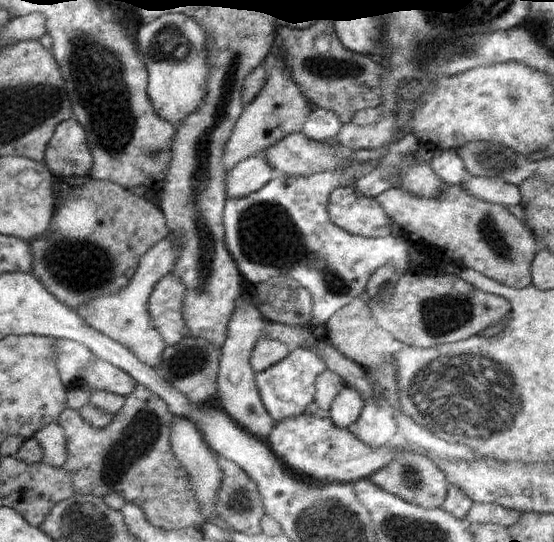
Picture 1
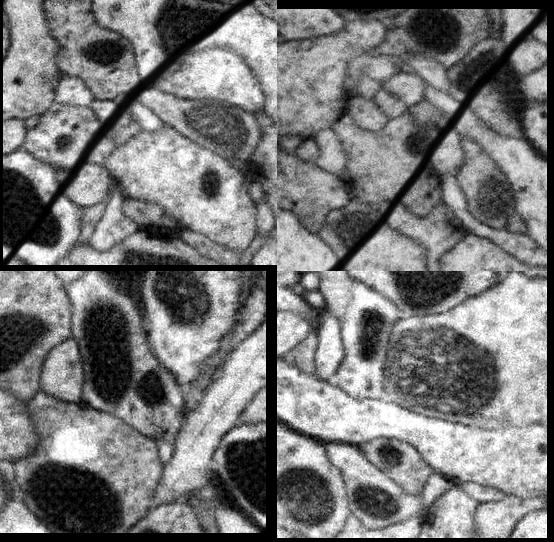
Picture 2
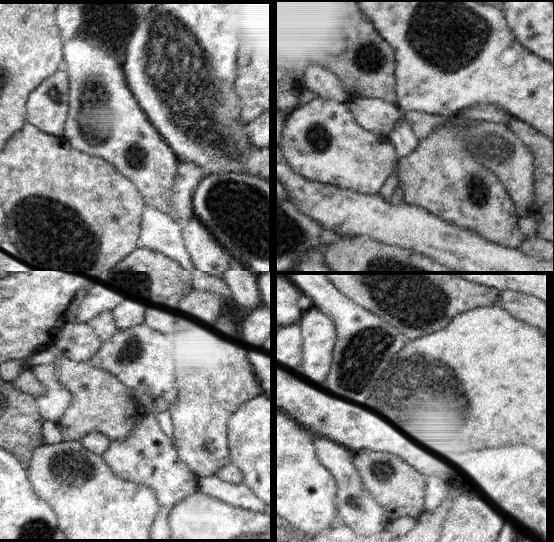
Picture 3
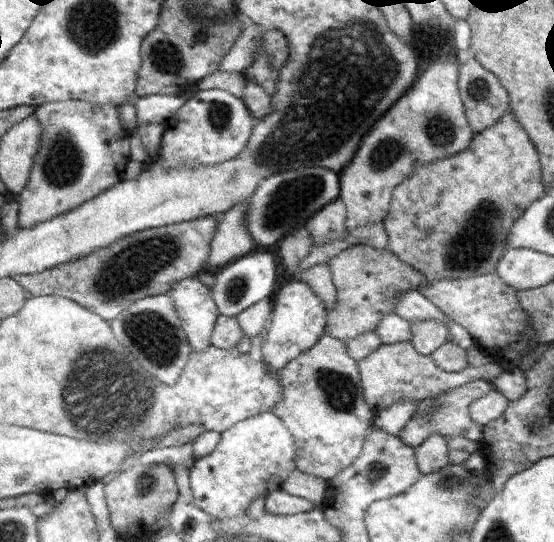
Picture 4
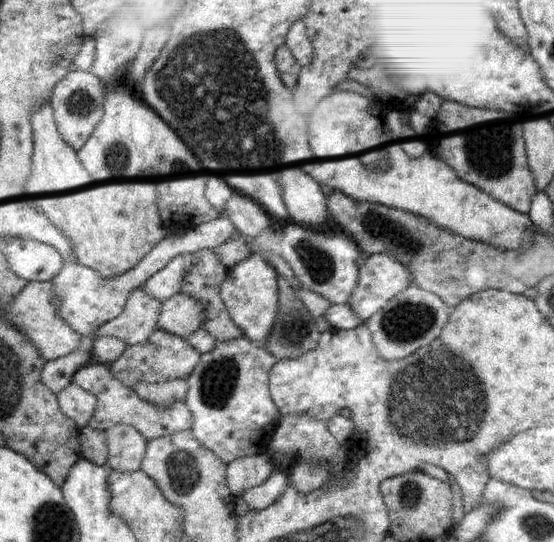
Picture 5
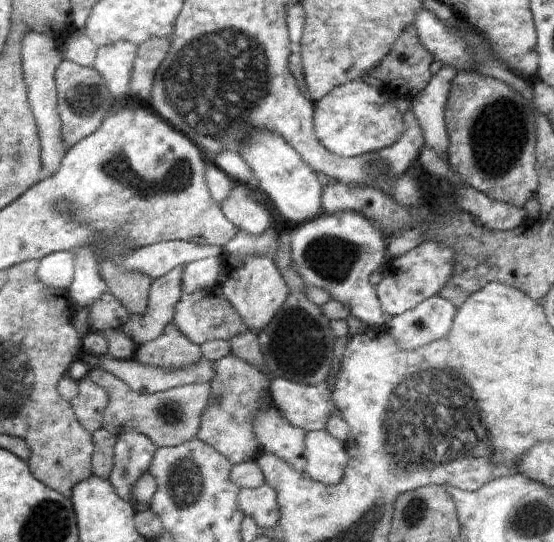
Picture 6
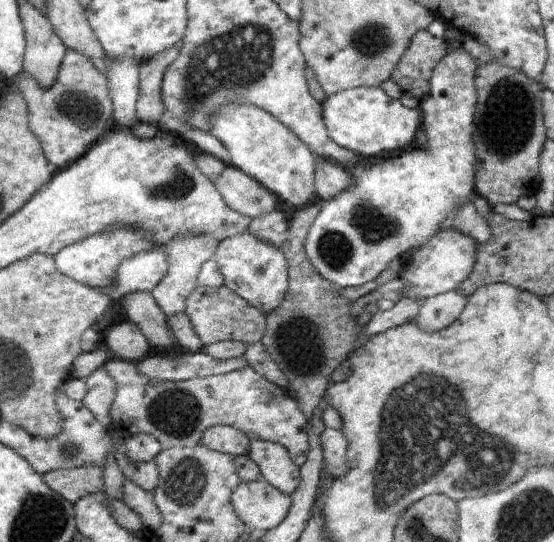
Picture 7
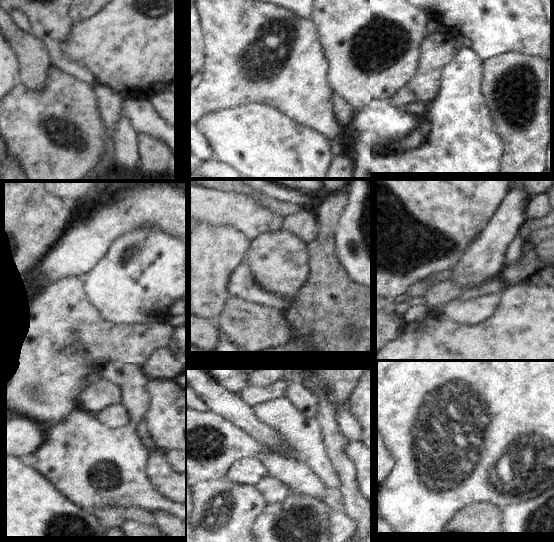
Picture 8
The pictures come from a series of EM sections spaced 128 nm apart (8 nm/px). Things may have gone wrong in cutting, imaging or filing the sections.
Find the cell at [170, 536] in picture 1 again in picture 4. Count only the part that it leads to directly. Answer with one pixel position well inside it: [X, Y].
[385, 468]

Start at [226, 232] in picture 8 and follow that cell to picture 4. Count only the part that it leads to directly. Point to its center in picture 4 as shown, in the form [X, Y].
[426, 336]

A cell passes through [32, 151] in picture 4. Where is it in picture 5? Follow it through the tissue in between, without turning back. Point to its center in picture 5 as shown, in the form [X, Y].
[544, 150]

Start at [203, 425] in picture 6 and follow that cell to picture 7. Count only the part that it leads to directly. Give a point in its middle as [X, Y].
[229, 440]

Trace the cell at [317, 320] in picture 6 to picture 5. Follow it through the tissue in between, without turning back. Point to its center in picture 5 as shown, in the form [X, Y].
[296, 331]

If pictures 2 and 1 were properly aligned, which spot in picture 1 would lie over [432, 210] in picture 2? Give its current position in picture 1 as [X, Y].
[183, 512]

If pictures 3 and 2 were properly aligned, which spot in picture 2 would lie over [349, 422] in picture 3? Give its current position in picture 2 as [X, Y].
[355, 416]

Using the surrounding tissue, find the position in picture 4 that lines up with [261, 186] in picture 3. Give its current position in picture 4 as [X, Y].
[268, 176]

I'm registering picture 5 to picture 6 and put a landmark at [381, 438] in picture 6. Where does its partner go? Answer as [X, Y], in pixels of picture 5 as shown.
[380, 431]

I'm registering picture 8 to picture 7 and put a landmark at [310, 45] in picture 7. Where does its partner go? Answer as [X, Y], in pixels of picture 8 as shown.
[321, 58]

